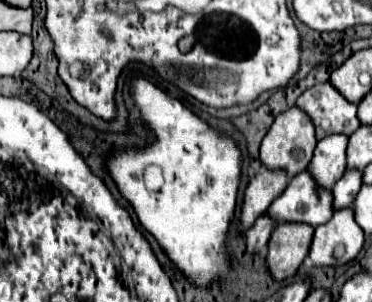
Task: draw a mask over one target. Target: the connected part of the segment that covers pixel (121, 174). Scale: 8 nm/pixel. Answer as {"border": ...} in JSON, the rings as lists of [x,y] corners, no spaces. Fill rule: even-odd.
{"border":[[[135,79],[131,93],[141,117],[155,131],[155,141],[145,151],[117,151],[109,159],[109,173],[123,197],[133,205],[141,225],[157,237],[175,267],[195,285],[207,285],[227,269],[223,241],[235,213],[241,153],[233,139],[219,135],[157,85]],[[149,165],[157,165],[163,171],[165,183],[159,191],[145,187],[143,175]]]}

